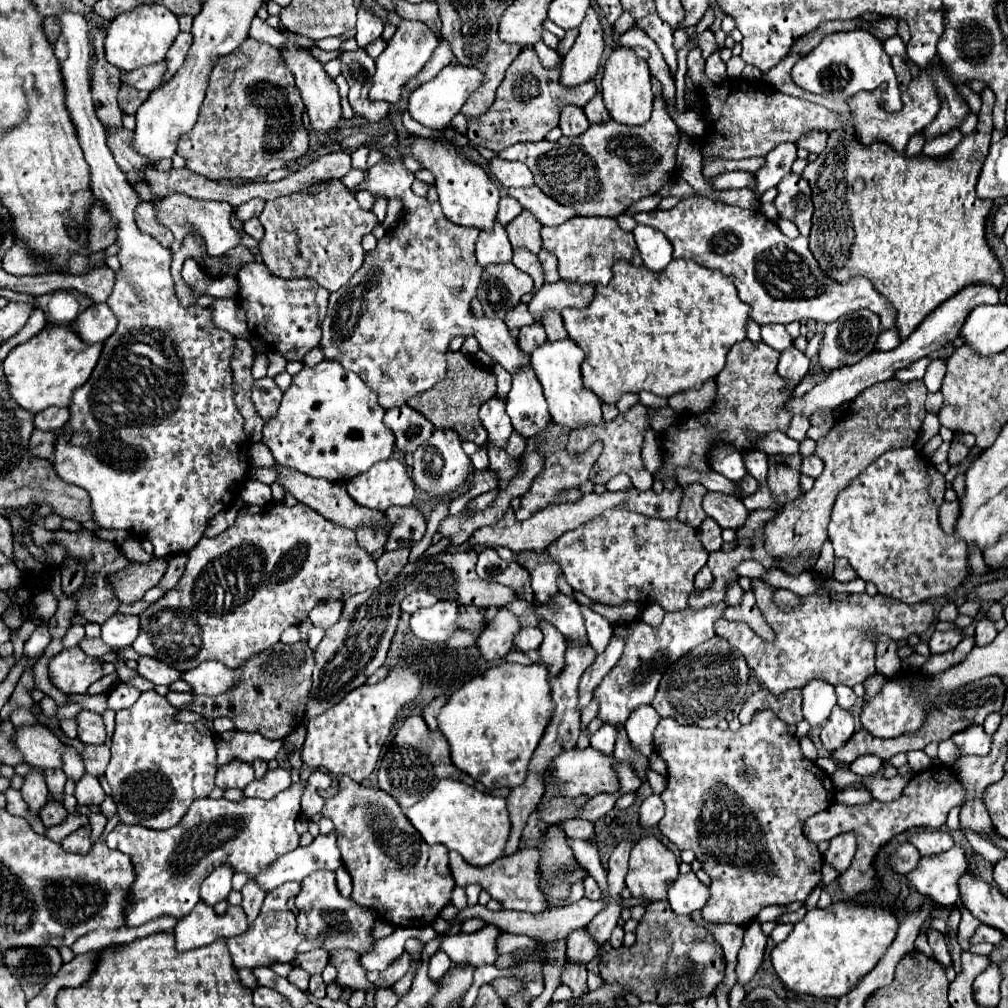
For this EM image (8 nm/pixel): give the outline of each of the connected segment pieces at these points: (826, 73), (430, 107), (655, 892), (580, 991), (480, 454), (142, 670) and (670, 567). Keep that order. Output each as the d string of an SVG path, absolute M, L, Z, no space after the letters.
M867 30L833 32L823 36L821 44L815 50L797 60L791 70L791 80L807 92L821 94L829 100L839 102L845 102L861 90L881 88L881 106L887 112L899 112L901 108L901 92L895 80L891 58L883 50L883 42L871 36Z
M449 64L445 66L431 82L419 86L411 98L409 98L409 112L411 116L421 122L423 126L431 130L441 130L451 124L453 116L463 108L465 100L483 84L483 72L475 66L463 66L463 64Z
M643 834L631 848L627 888L633 898L667 898L667 882L679 874L675 854L655 836Z
M565 960L561 966L561 984L567 984L573 990L573 994L579 998L587 992L585 982L587 982L587 968L583 964Z
M479 447L479 450L476 451L470 458L475 470L486 470L489 468L488 453L487 449L484 447Z
M139 656L137 664L139 664L137 666L139 676L143 676L145 680L149 680L153 684L165 684L165 686L169 686L171 682L175 682L175 680L181 678L179 670L175 670L175 668L163 664L161 660L151 658L151 656Z
M623 506L609 508L595 520L589 520L579 528L565 532L547 550L551 552L551 558L555 558L561 564L567 584L575 592L605 604L621 604L623 600L637 600L647 604L647 600L657 600L667 612L683 610L687 606L687 600L695 590L693 578L707 564L707 556L709 556L701 540L697 538L697 530L691 528L689 524L683 524L677 518L671 520L649 518L625 510Z

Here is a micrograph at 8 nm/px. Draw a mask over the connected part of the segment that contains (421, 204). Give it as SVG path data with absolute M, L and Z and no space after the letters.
M403 158L393 162L379 162L369 168L369 190L377 196L397 198L403 204L401 220L393 230L377 242L377 248L365 254L363 266L355 276L337 292L329 296L327 318L323 320L321 346L327 360L337 360L343 368L361 376L361 380L379 394L379 404L389 410L403 406L411 396L433 388L445 376L445 352L453 336L475 336L491 358L495 358L507 372L519 368L519 346L511 340L507 326L497 318L475 318L469 304L475 298L475 290L481 278L481 264L475 258L475 242L479 236L477 228L451 224L451 220L441 212L439 202L429 202L411 192L415 176L405 170Z

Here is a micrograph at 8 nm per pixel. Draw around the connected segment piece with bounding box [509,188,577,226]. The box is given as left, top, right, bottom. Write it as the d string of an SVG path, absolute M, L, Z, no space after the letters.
M511 188L509 196L517 198L519 204L531 212L545 224L545 226L559 226L567 220L571 220L575 214L575 208L567 204L559 204L557 200L543 194L539 188Z

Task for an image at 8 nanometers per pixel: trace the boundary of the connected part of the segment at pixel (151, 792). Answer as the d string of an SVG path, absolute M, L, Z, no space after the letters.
M155 690L141 692L139 700L131 708L117 712L111 740L111 762L107 766L105 778L113 790L113 800L117 804L121 824L141 824L153 830L167 830L185 816L195 800L207 798L215 788L213 780L217 772L217 752L213 736L199 734L193 724L175 722L175 714L177 710L165 700L165 696L157 694Z

